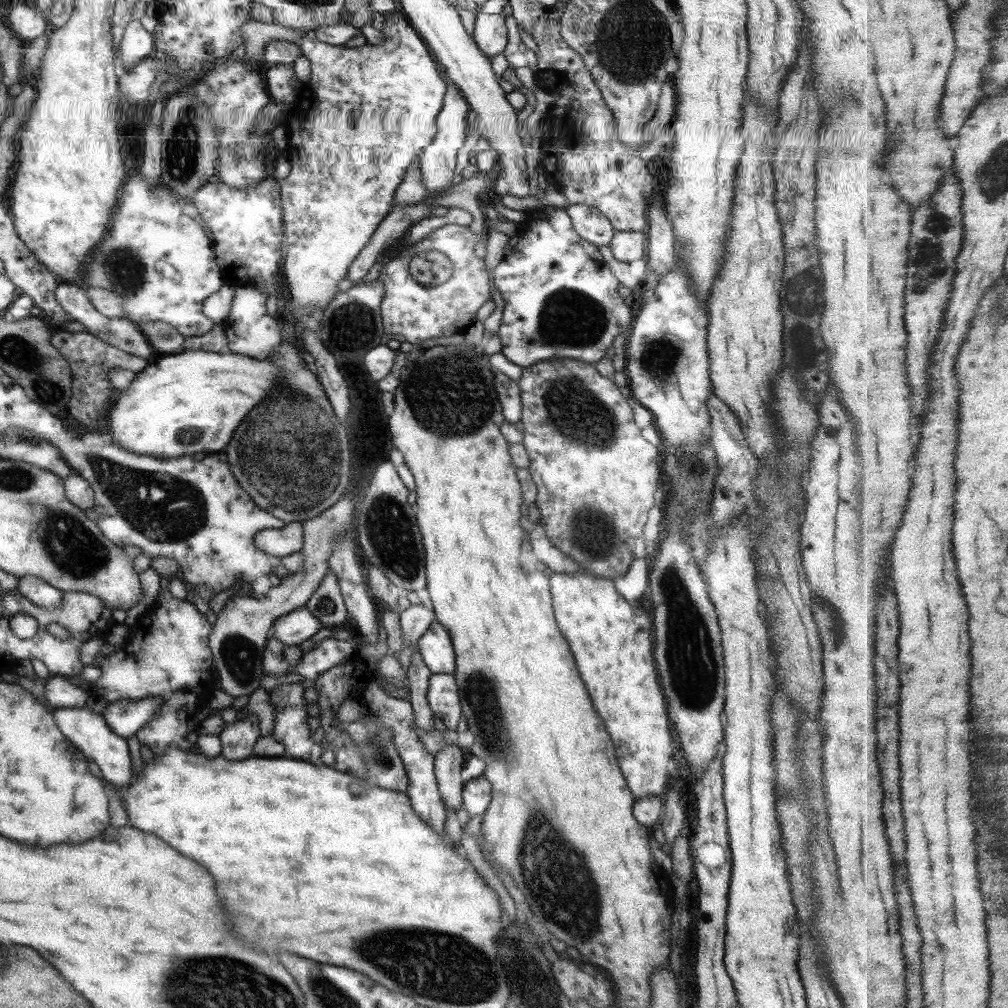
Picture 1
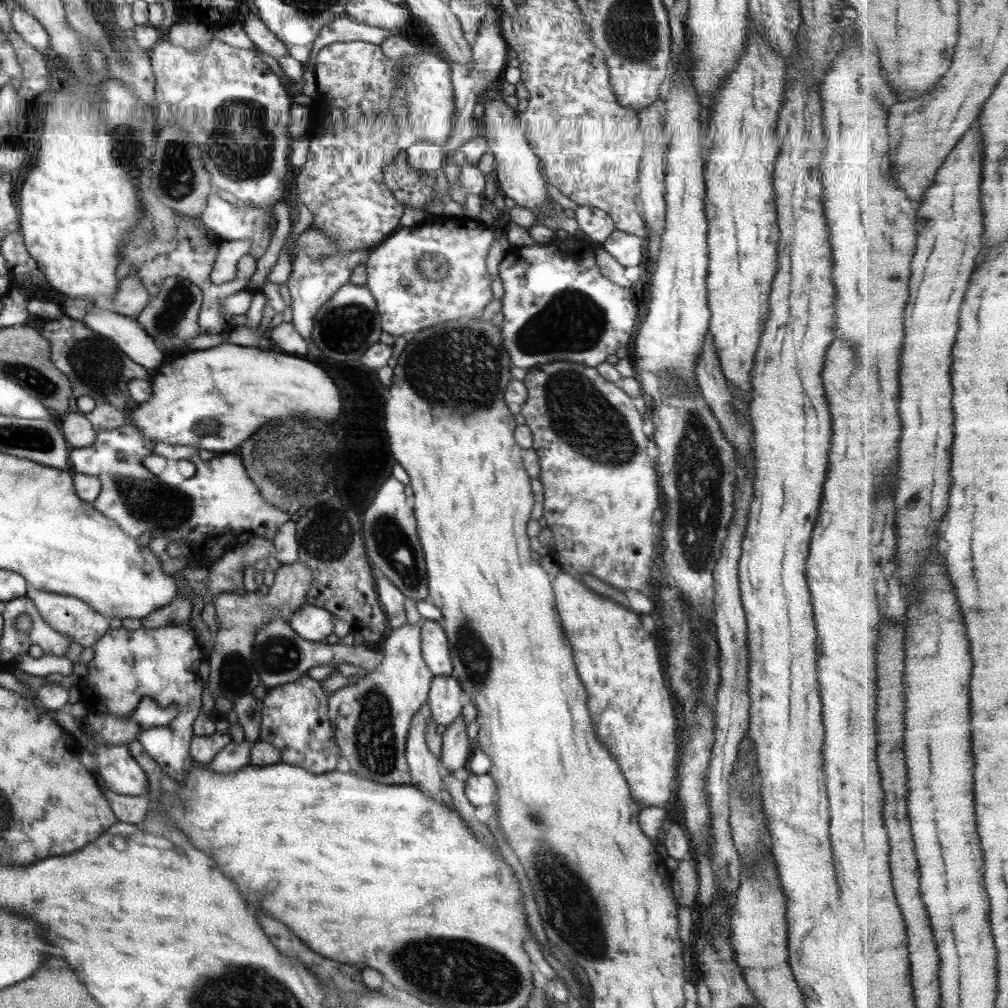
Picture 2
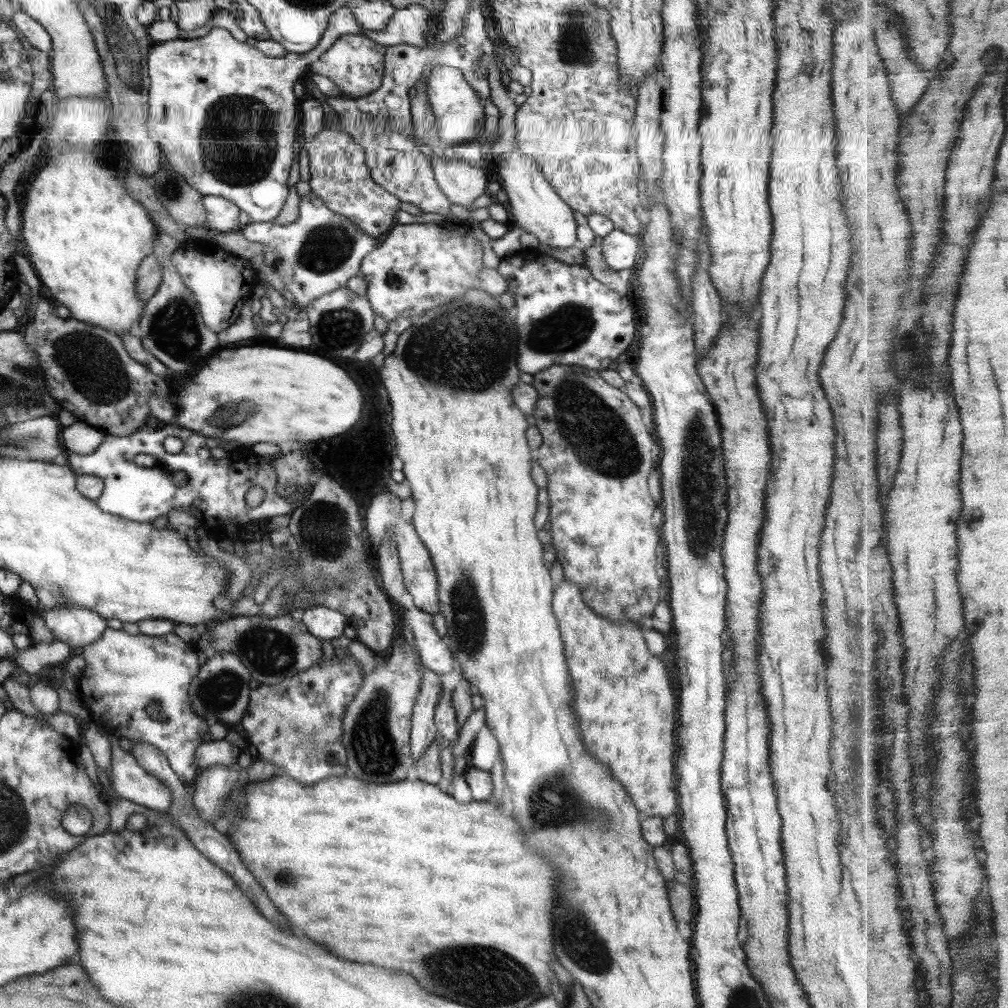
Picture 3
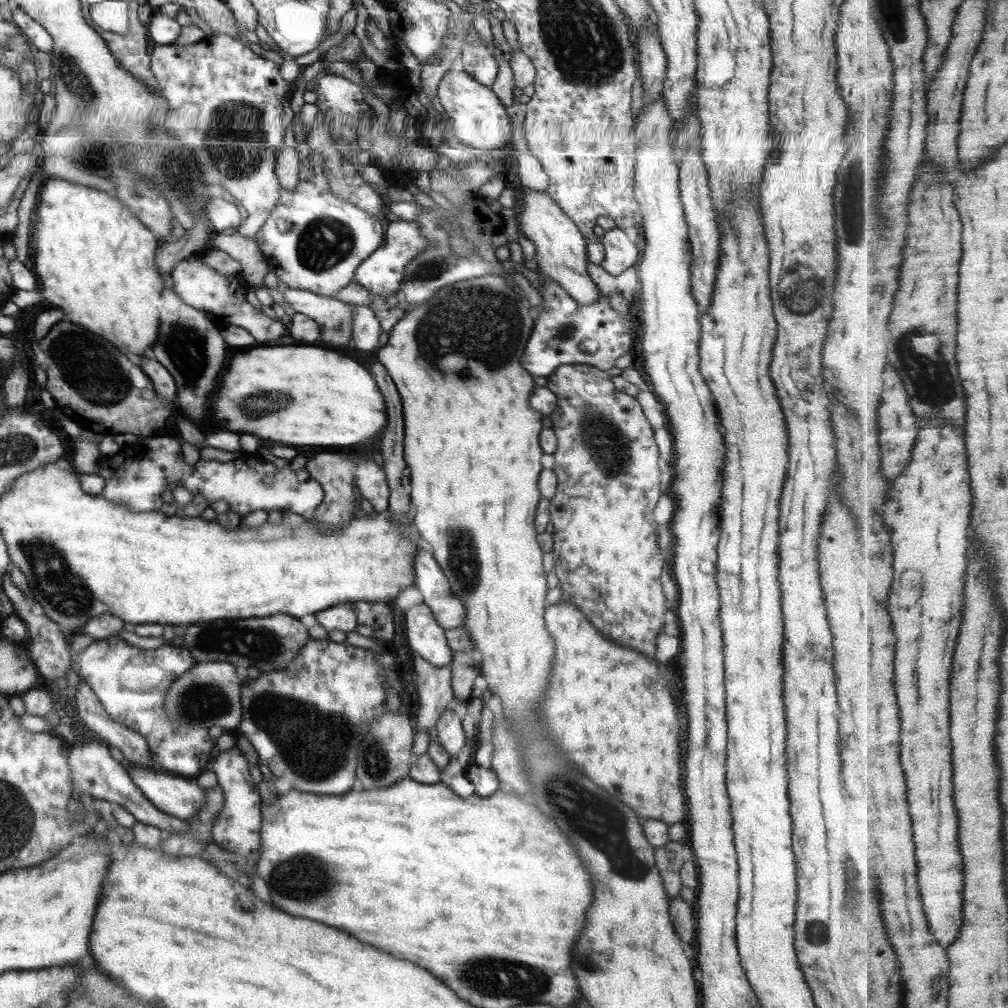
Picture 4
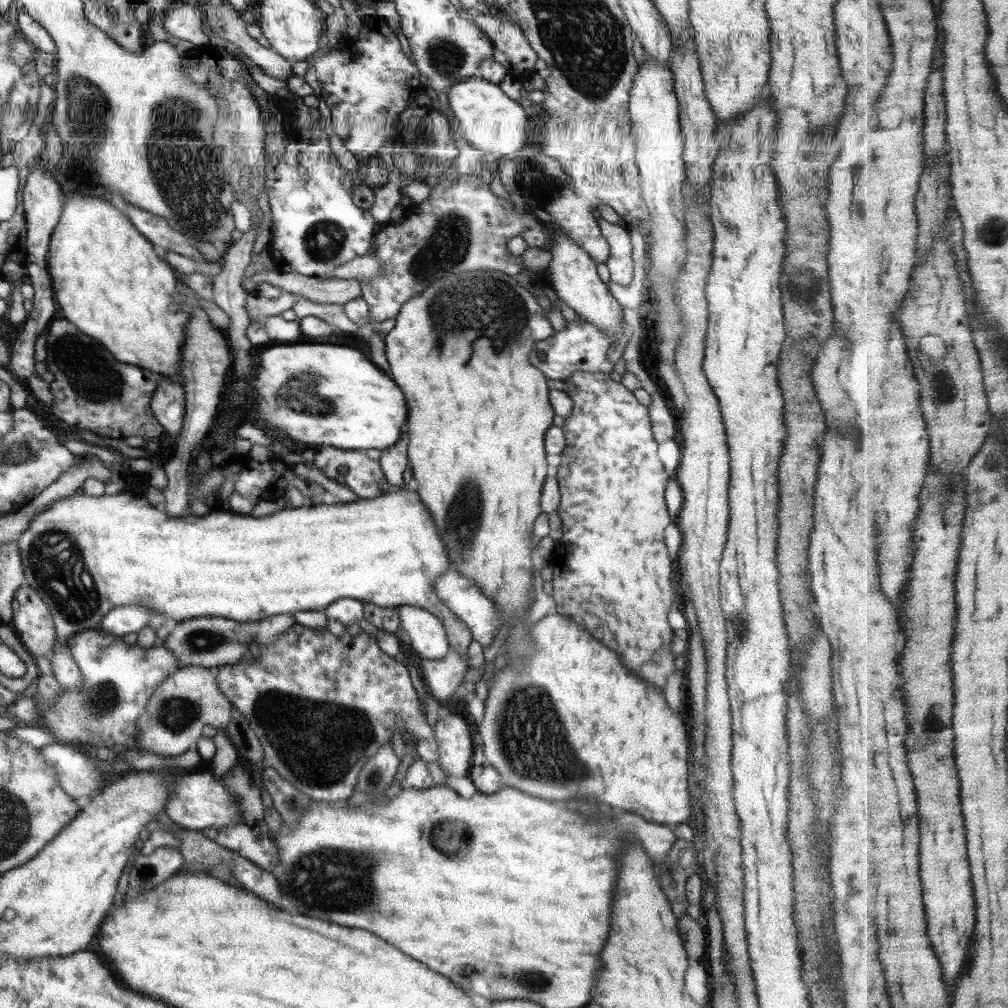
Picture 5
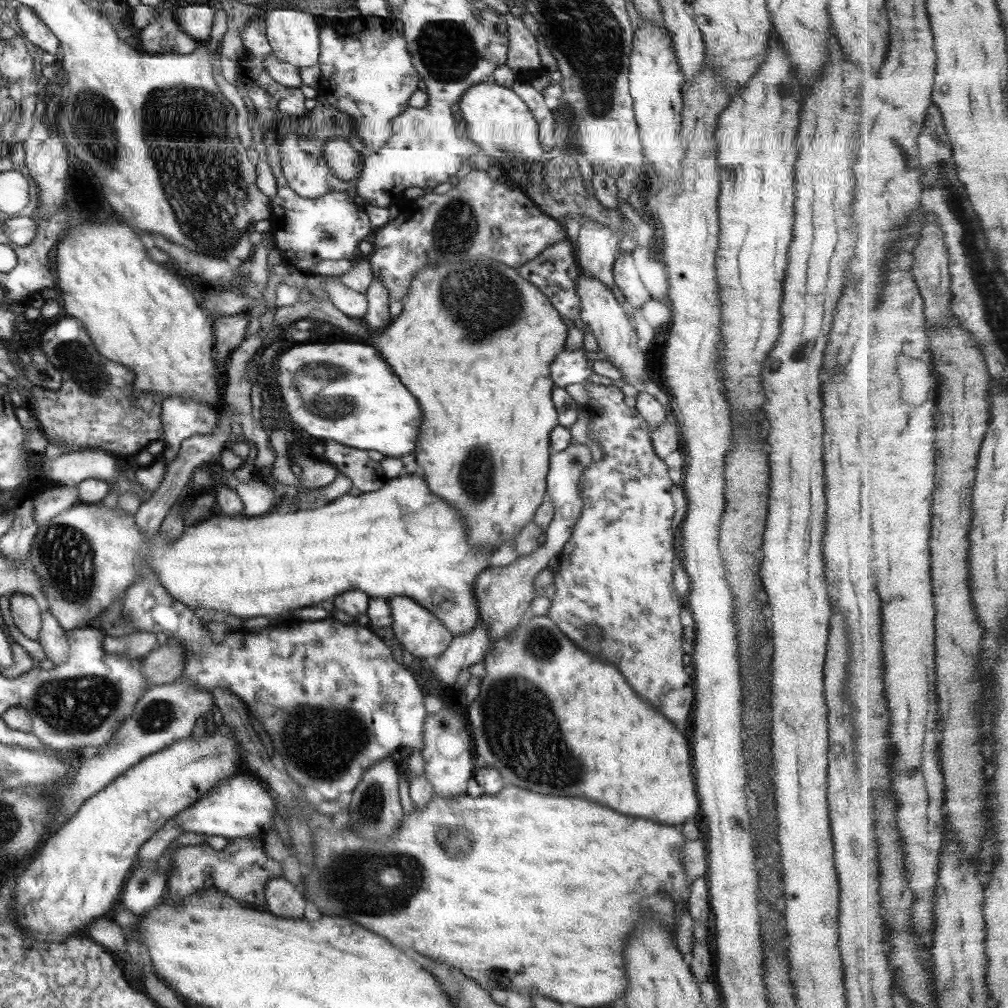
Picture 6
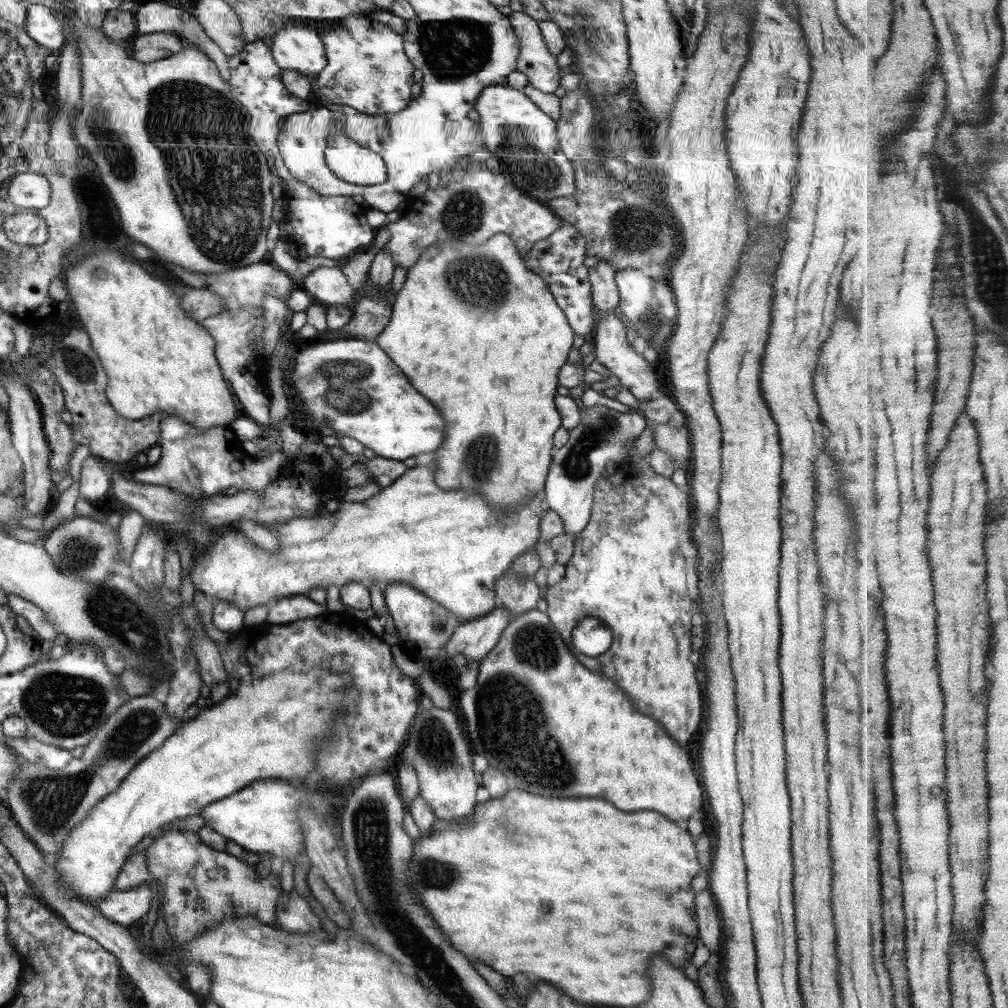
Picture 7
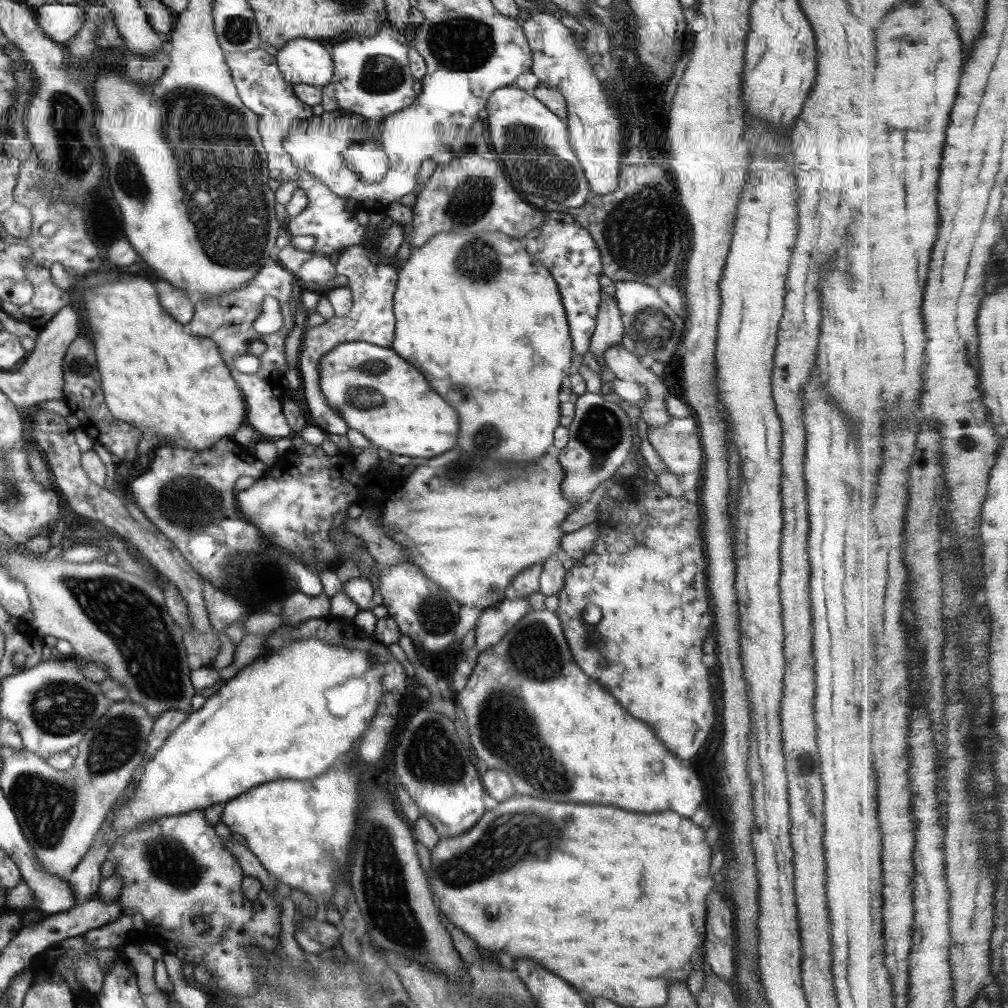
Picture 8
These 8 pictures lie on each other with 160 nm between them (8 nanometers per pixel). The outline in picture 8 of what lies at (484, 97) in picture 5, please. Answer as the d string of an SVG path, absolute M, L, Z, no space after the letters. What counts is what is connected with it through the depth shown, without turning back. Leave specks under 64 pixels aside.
M515 86L497 88L487 100L488 118L485 120L485 134L492 152L497 154L500 164L506 166L506 176L510 184L518 190L522 200L544 212L564 212L570 208L580 208L586 204L591 194L584 170L569 143L567 122L556 116L533 94Z

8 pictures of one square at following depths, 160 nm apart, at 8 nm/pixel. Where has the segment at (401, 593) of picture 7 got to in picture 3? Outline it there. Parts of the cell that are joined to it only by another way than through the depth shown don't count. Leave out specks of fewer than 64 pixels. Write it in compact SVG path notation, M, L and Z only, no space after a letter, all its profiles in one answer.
M415 606L405 611L403 620L410 626L424 667L440 676L452 671L455 659L434 628L433 615Z

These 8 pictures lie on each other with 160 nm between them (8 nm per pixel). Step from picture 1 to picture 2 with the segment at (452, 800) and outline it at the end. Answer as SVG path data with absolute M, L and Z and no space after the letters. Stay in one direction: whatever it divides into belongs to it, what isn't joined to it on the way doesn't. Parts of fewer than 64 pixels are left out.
M460 716L442 734L443 743L439 762L444 773L453 774L467 764L472 740L468 739L466 728L463 716Z

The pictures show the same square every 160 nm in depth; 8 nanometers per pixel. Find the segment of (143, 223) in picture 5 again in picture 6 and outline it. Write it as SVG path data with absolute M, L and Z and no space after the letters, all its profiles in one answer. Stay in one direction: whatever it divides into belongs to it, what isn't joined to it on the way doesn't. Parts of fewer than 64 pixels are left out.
M150 234L150 238L156 247L169 256L170 262L176 263L186 272L196 274L204 282L208 282L212 286L222 286L222 288L234 292L239 291L237 288L242 286L238 273L247 273L246 266L234 269L224 259L210 258L205 254L192 252L184 245L166 240L160 234Z

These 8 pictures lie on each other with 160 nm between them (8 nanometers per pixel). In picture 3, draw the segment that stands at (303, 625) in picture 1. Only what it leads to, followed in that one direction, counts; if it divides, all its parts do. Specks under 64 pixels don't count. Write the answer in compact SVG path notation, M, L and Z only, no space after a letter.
M322 605L308 607L302 616L301 621L308 632L320 641L338 639L347 626L346 617L341 612Z

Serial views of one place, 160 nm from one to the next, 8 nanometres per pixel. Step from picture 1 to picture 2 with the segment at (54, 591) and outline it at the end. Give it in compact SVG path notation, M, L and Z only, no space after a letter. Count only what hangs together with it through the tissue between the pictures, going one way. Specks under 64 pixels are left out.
M28 586L26 595L34 601L41 617L54 630L71 636L72 642L80 644L83 648L96 645L100 637L104 636L110 628L109 619L106 616L98 614L89 604L82 602L79 598L38 590L32 586Z

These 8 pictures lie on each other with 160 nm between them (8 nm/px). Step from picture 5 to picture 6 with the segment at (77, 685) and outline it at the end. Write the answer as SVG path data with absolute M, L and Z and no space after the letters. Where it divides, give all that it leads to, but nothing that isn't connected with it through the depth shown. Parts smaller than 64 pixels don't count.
M46 608L43 609L42 628L38 642L46 653L46 659L52 661L54 665L64 665L68 661L71 647L68 644L66 631Z

